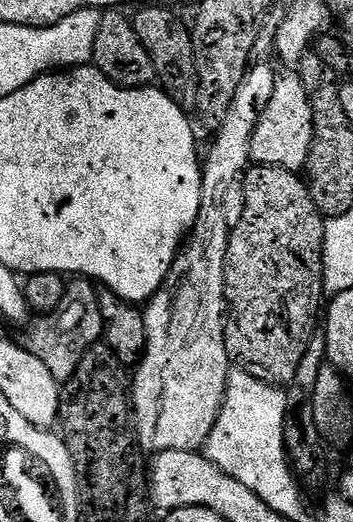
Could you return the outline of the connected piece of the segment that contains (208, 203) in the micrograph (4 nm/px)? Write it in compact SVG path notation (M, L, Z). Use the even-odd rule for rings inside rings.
M267 27L263 29L260 36L256 39L256 47L252 54L253 64L247 69L242 85L236 91L236 95L232 99L232 107L228 107L228 115L222 118L217 126L218 134L214 137L214 142L210 145L210 150L205 150L204 160L201 162L202 167L202 186L200 187L200 211L193 229L190 230L183 246L178 250L178 255L175 257L172 267L168 271L166 281L161 285L154 296L144 305L144 316L146 319L146 351L142 355L142 360L138 362L132 373L132 404L134 407L134 424L136 426L136 441L143 450L147 449L150 455L155 453L163 453L169 449L176 451L198 451L205 446L209 436L212 435L212 429L217 423L217 417L221 413L222 404L225 401L226 384L229 381L229 375L232 370L232 364L228 357L228 351L225 347L225 331L227 320L227 304L225 295L225 253L228 251L231 225L228 219L224 219L224 198L226 198L228 187L232 187L232 183L240 180L243 174L246 173L248 166L251 164L250 148L252 147L252 135L254 129L258 126L260 115L264 115L264 111L268 107L268 103L272 99L272 91L274 90L274 82L276 80L276 69L273 69L266 60L272 57L274 53L274 32L273 28Z

